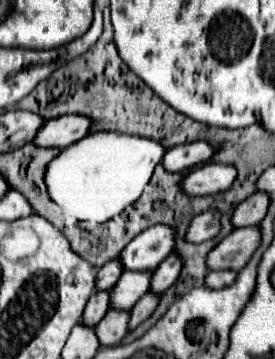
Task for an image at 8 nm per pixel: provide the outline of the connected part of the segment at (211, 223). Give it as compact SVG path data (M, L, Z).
M205 212L205 214L199 214L191 220L185 240L197 244L197 242L213 238L217 234L217 230L219 230L219 220L211 212Z

